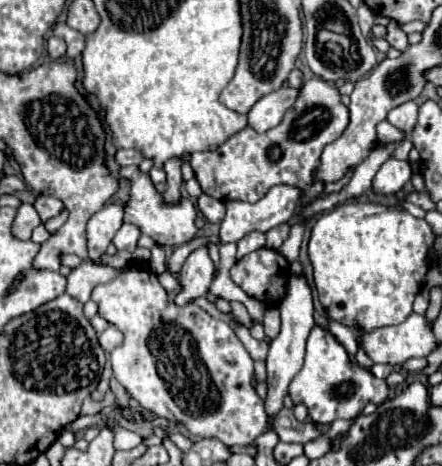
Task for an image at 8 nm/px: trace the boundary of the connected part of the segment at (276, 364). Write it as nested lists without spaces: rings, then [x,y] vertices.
[[[289,274],[289,282],[287,282],[287,292],[279,304],[281,310],[281,332],[277,338],[271,340],[269,346],[269,354],[267,354],[267,386],[269,386],[269,394],[265,400],[265,408],[271,416],[275,416],[281,408],[283,408],[283,396],[287,394],[289,382],[293,380],[293,376],[299,372],[299,368],[303,366],[303,356],[305,356],[305,342],[307,336],[313,328],[313,294],[311,294],[311,286],[305,278],[305,274]]]

